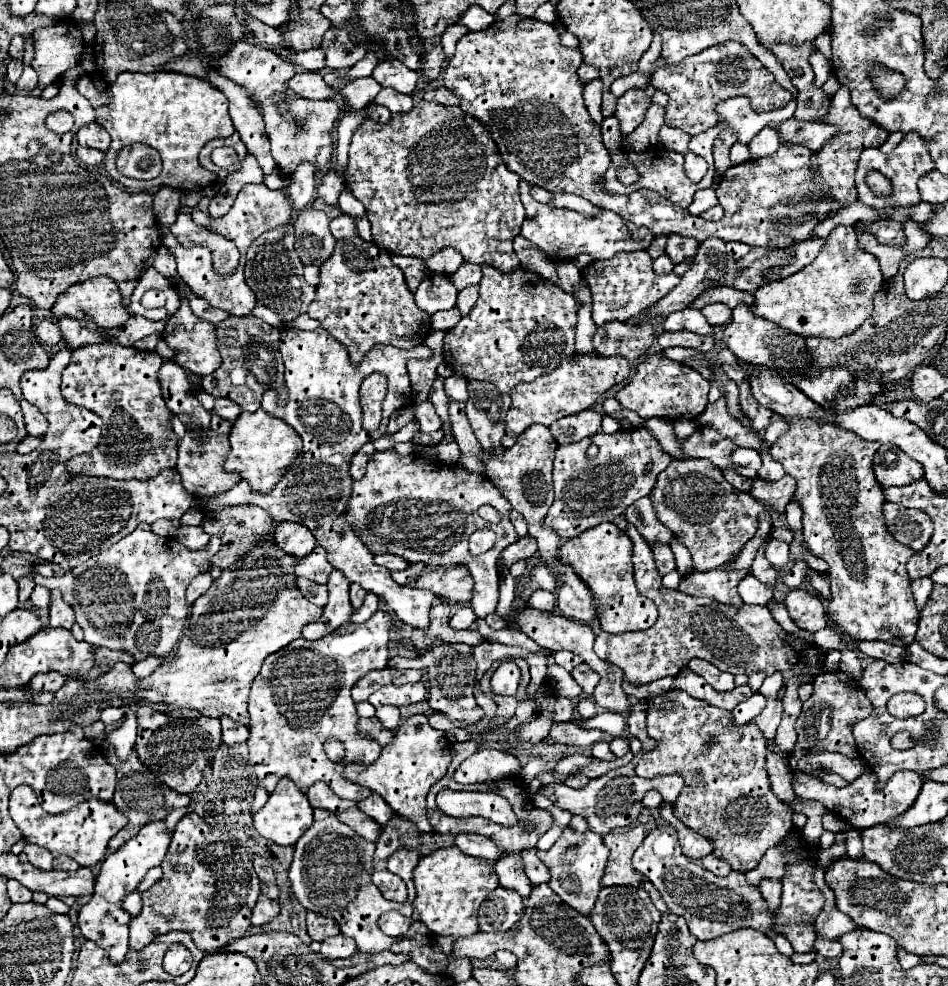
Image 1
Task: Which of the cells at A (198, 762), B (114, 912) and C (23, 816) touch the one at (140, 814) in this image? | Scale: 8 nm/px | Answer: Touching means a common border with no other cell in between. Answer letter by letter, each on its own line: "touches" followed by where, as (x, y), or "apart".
A: touches (157, 776)
B: touches (137, 832)
C: touches (122, 827)

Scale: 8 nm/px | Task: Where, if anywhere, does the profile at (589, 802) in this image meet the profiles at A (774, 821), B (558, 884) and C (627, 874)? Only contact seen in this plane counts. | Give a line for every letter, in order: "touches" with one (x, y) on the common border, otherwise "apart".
A: touches (663, 774)
B: touches (588, 825)
C: touches (618, 829)

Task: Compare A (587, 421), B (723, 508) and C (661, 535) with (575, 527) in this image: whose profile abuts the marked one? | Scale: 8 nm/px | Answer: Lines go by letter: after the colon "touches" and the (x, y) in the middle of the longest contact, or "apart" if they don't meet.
A: touches (579, 440)
B: touches (657, 476)
C: touches (632, 503)

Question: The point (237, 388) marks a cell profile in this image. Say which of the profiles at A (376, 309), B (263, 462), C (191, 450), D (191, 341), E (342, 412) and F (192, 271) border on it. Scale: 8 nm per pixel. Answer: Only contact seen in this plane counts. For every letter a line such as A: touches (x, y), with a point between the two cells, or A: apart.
A: apart
B: touches (252, 411)
C: apart
D: touches (219, 353)
E: touches (281, 359)
F: touches (240, 316)

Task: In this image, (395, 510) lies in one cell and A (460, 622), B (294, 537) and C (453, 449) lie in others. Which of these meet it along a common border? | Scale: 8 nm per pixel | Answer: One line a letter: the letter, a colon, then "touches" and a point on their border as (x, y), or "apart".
A: touches (473, 611)
B: apart
C: touches (446, 464)

